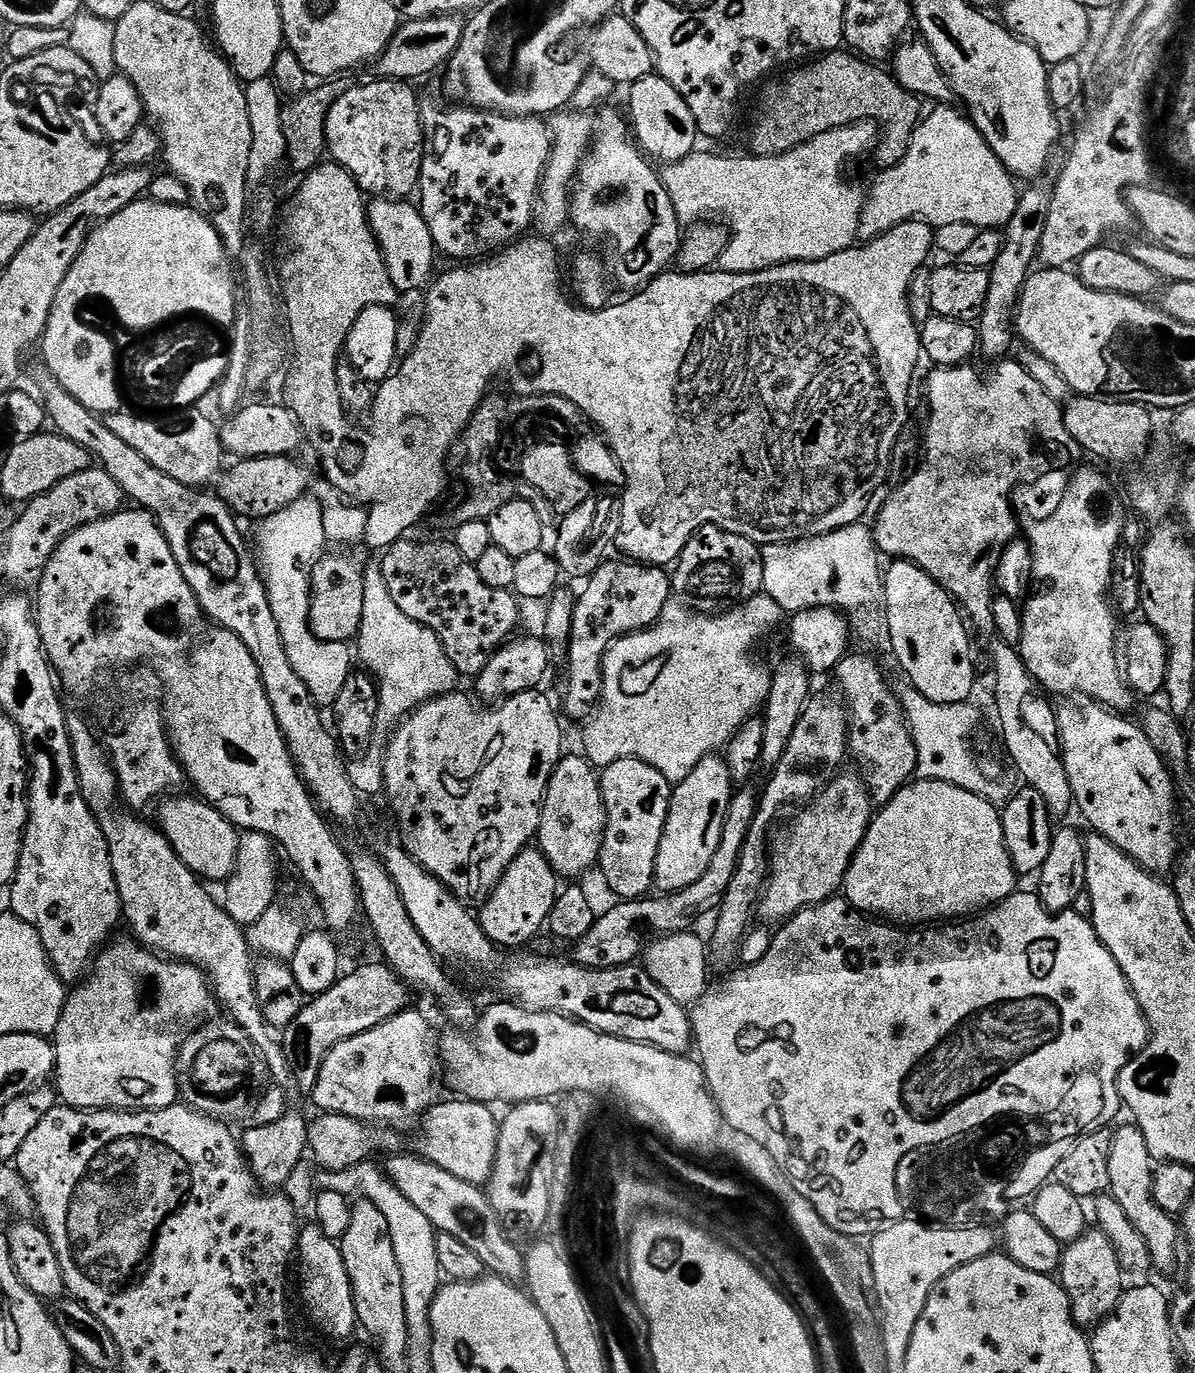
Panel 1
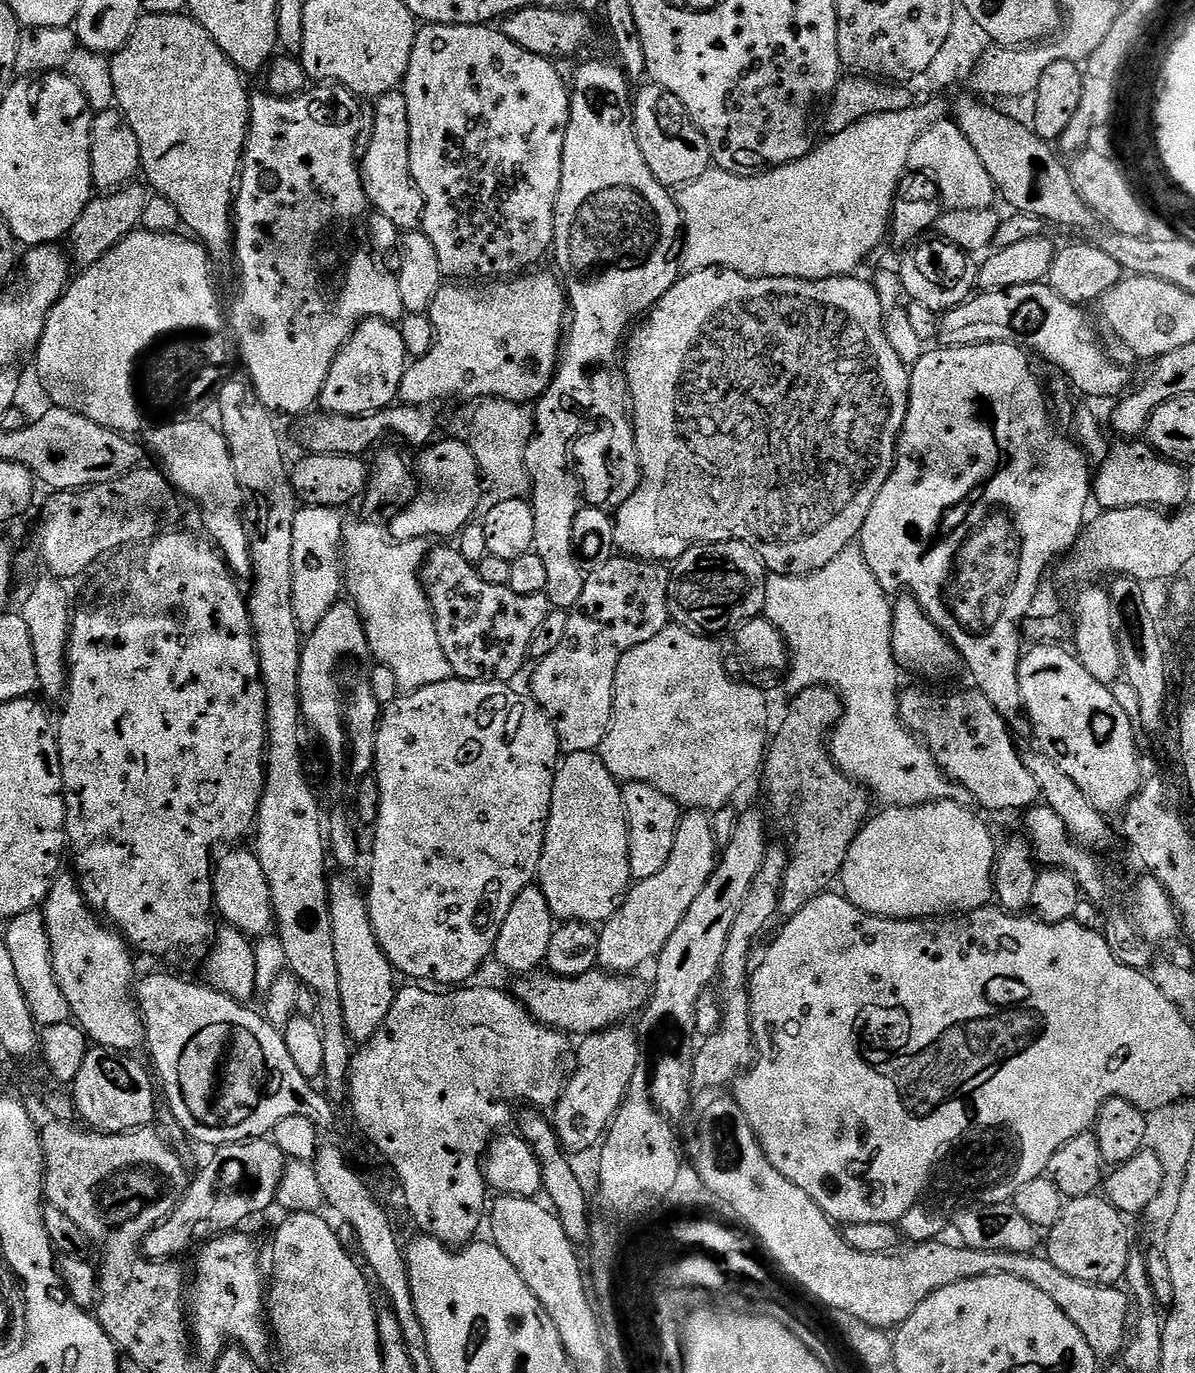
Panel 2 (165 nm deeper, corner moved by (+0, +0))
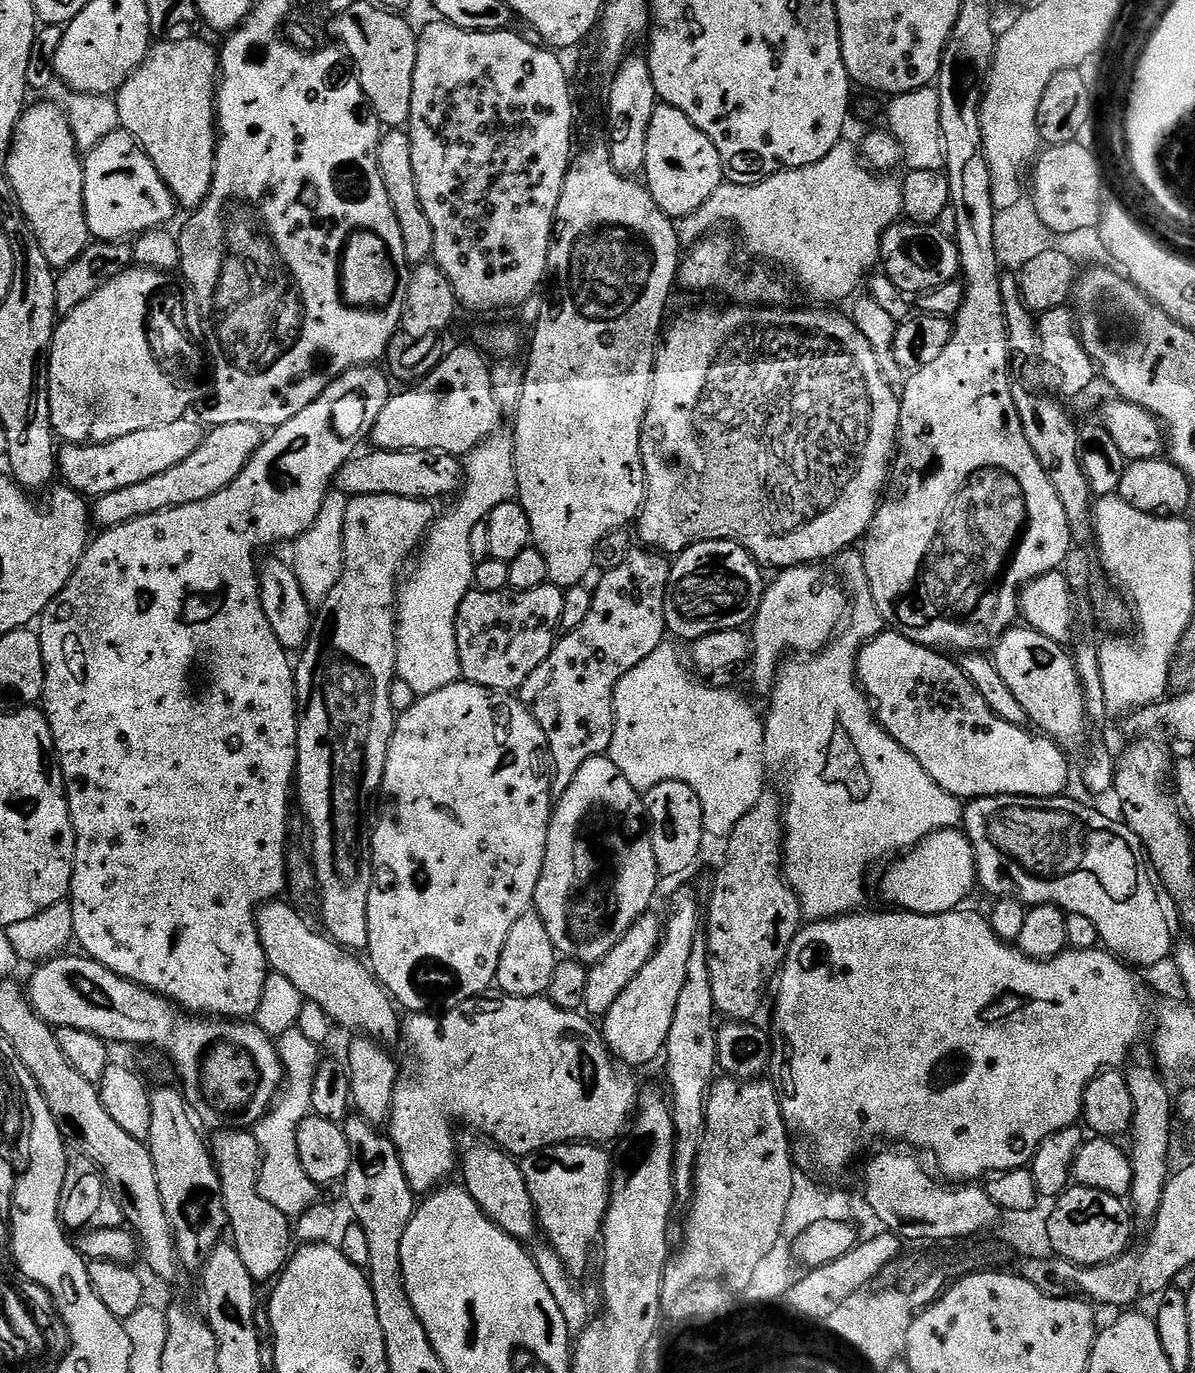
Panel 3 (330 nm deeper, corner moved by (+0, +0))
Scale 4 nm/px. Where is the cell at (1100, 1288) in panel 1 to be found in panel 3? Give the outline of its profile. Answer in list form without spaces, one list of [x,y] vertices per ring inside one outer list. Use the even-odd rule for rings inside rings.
[[[1069,1187],[1068,1191],[1059,1197],[1053,1213],[1050,1214],[1052,1251],[1057,1257],[1077,1264],[1079,1268],[1117,1260],[1129,1247],[1132,1224],[1134,1225],[1133,1217],[1121,1197],[1111,1196],[1102,1190]]]

